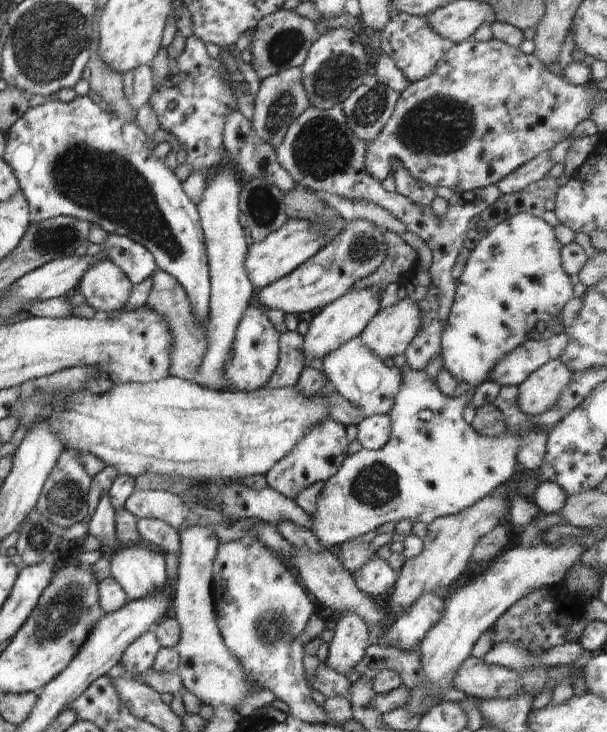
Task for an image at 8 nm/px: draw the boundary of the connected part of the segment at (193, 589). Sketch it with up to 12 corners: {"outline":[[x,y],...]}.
{"outline":[[180,536],[172,599],[181,628],[176,672],[212,707],[250,691],[216,622],[211,580],[219,540]]}

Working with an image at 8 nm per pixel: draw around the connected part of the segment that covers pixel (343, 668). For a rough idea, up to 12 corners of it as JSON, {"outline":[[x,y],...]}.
{"outline":[[344,613],[325,665],[348,676],[370,645],[361,616]]}

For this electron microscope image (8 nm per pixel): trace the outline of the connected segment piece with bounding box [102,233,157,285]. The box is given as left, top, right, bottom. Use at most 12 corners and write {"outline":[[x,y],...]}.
{"outline":[[109,233],[102,249],[134,285],[156,272],[153,254]]}

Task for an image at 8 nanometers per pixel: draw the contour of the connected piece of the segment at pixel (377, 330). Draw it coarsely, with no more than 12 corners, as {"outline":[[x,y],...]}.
{"outline":[[410,297],[376,313],[359,335],[382,360],[404,353],[421,325]]}

